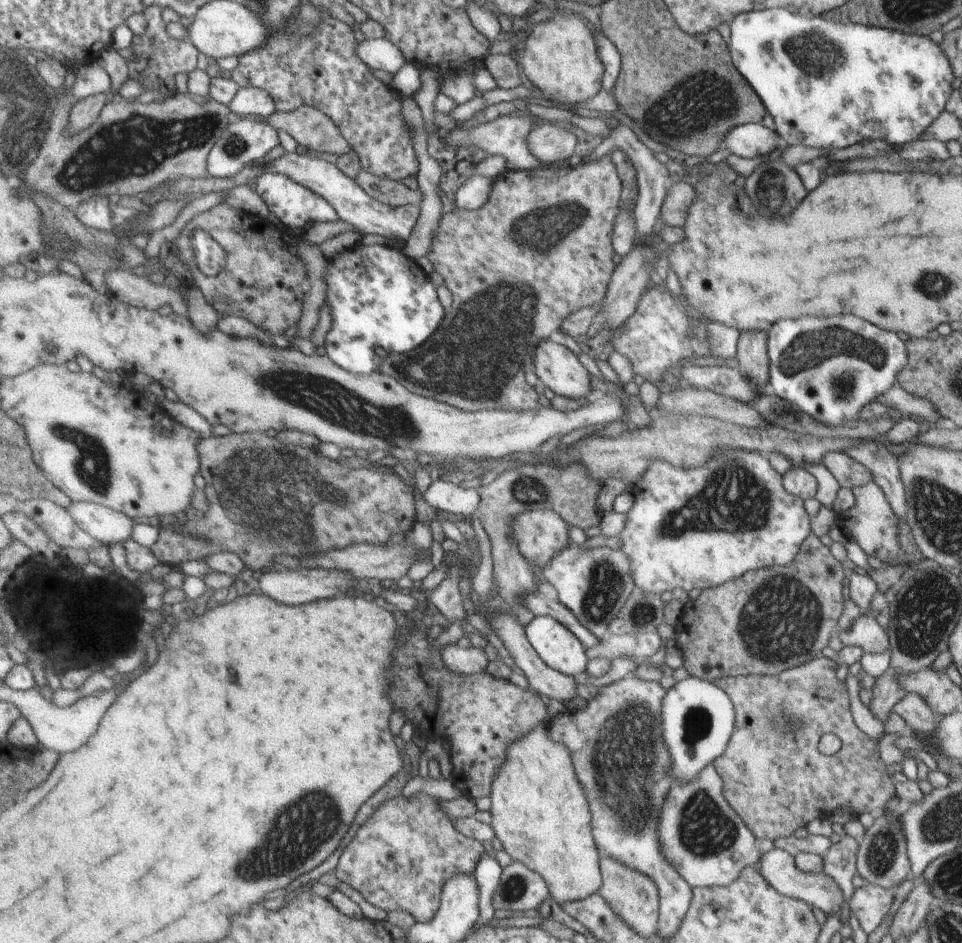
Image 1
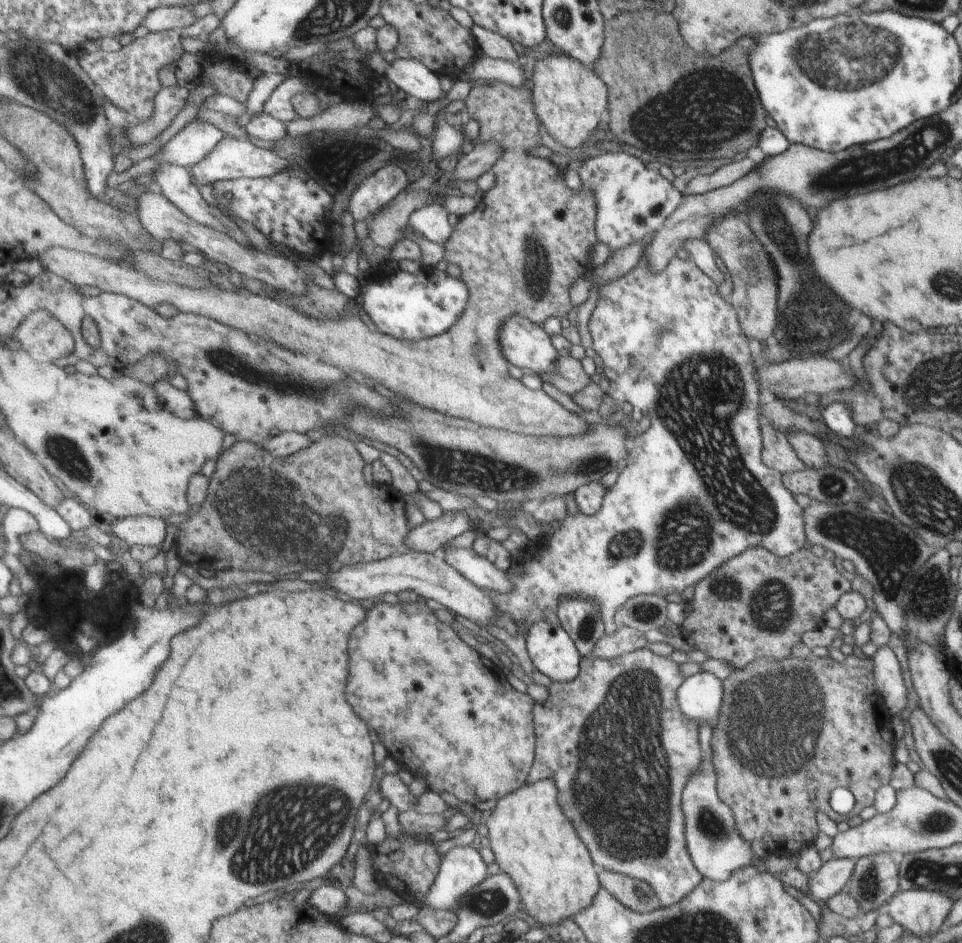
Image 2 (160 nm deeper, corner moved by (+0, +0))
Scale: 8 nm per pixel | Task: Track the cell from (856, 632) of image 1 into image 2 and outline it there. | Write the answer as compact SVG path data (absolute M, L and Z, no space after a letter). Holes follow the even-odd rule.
M886 645L875 652L875 688L883 696L883 705L890 715L897 715L907 706L907 690L903 685L898 662L892 650Z

